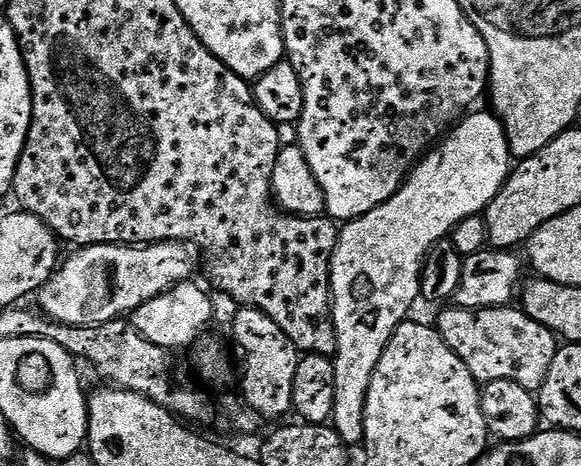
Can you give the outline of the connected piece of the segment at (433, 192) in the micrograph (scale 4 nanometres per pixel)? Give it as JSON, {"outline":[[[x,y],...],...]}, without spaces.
{"outline":[[[469,113],[461,117],[439,145],[417,162],[408,181],[402,183],[400,190],[394,192],[386,204],[378,204],[374,212],[366,212],[366,216],[343,223],[339,231],[332,253],[332,319],[336,329],[336,353],[334,412],[330,424],[350,448],[359,447],[363,443],[366,396],[370,392],[374,368],[378,368],[378,360],[382,360],[382,352],[386,352],[386,344],[390,344],[394,332],[411,315],[408,313],[416,298],[418,302],[421,297],[420,274],[424,271],[424,259],[428,252],[434,248],[434,244],[445,241],[452,229],[462,224],[462,220],[475,214],[483,215],[490,200],[498,196],[513,169],[514,159],[508,147],[504,125],[495,113],[487,113]]]}

